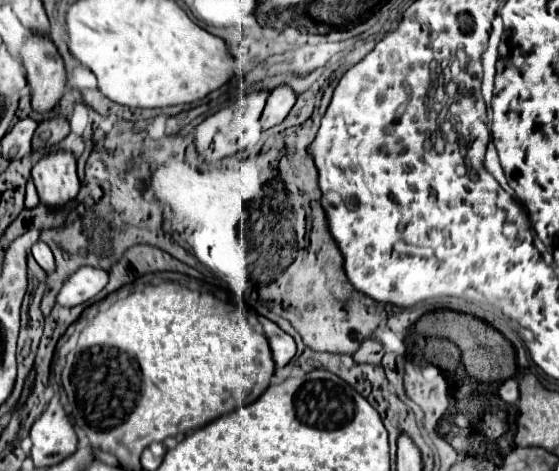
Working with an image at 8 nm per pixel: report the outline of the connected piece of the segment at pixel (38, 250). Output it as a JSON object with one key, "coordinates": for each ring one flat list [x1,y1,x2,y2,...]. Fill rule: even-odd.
{"coordinates":[[37,241,37,243,33,245,31,253,33,253,35,261,37,261,47,273,51,273,51,271,55,269,55,259,53,259,53,253,51,253,49,245,45,245,43,241]]}

